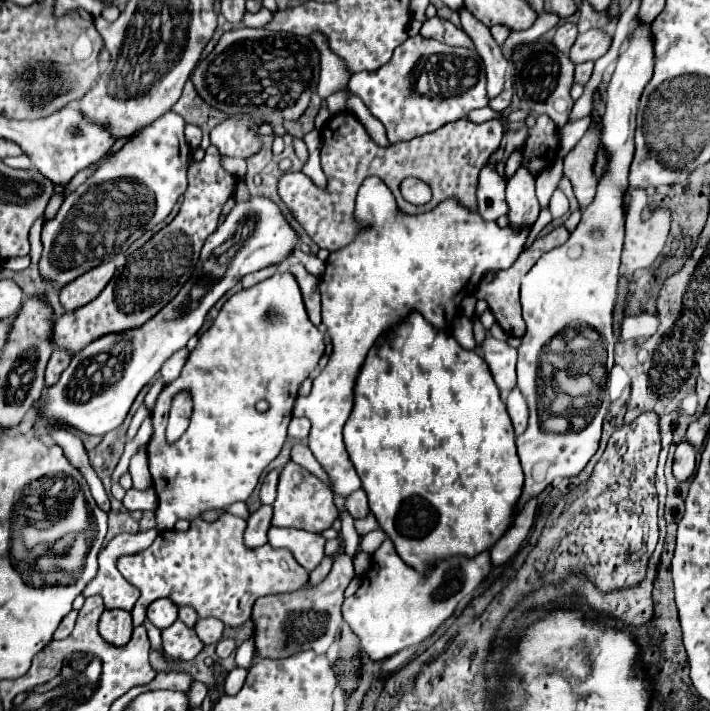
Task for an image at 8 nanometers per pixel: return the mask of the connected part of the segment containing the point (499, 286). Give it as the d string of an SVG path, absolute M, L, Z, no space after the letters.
M564 225L556 227L554 231L550 231L550 233L544 235L544 237L538 237L538 239L532 243L532 247L530 247L528 251L524 251L510 269L500 271L490 283L480 283L480 287L476 289L474 295L476 295L478 299L486 299L486 301L488 301L490 311L494 313L496 321L500 323L500 327L502 327L510 337L522 337L524 331L526 331L526 325L524 325L524 319L522 319L522 309L520 309L520 281L522 281L522 277L532 269L532 265L540 259L542 253L546 253L546 251L550 251L550 249L554 249L554 247L560 247L562 243L568 241L568 237L570 237L570 231L568 231Z

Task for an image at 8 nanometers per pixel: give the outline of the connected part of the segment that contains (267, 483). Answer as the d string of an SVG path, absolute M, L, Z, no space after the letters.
M270 471L260 487L260 503L262 505L270 505L276 497L276 485L278 485L278 471Z

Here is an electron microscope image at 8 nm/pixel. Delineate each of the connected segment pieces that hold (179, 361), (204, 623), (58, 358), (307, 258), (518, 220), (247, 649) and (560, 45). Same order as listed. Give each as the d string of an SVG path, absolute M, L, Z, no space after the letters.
M184 347L184 349L176 351L176 353L162 365L162 369L160 369L162 385L170 385L170 383L180 375L180 371L182 371L186 359L188 359L188 349Z
M204 617L204 619L198 619L196 625L194 625L194 631L196 635L200 637L202 643L216 643L222 639L222 633L224 633L224 623L214 619L214 617Z
M54 351L52 353L52 357L50 357L50 361L48 361L48 367L46 367L46 387L50 387L50 385L54 385L58 379L60 379L60 375L62 375L62 371L66 369L66 365L70 363L70 353L64 353L64 351Z
M297 247L291 255L293 262L302 263L308 272L316 275L317 277L321 277L324 274L326 263L321 261L314 254L306 254Z
M520 167L512 179L506 183L506 203L508 203L508 221L512 229L532 227L538 219L538 199L534 195L534 175L526 167Z
M246 639L238 649L236 649L236 665L242 669L250 669L252 667L252 641Z
M564 23L562 27L558 27L556 29L556 33L554 33L554 47L558 49L558 51L562 51L562 53L568 53L570 51L570 47L574 45L574 39L576 39L576 35L578 35L578 31L576 31L576 25L574 23Z

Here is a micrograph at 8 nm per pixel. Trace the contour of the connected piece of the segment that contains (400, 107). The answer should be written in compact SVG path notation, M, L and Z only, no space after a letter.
M420 35L408 37L406 43L398 45L398 53L384 67L352 75L350 93L360 97L370 113L382 121L390 143L432 133L446 123L466 117L472 109L490 103L486 95L486 73L476 49L448 47Z

